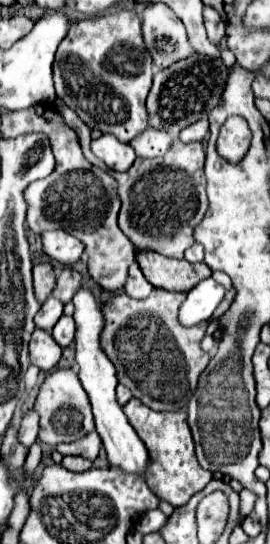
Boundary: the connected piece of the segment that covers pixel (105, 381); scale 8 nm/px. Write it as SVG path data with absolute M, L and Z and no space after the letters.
M86 287L78 289L78 293L74 295L72 301L74 301L74 307L76 307L76 311L74 311L74 321L76 321L74 341L76 341L76 363L80 367L78 375L82 375L82 387L90 397L96 431L98 431L102 443L104 443L108 463L110 463L110 467L116 467L124 473L134 473L134 475L144 477L146 469L150 465L150 457L148 457L148 451L146 451L144 443L140 441L140 437L136 435L132 425L128 423L120 403L116 401L116 385L118 385L116 369L114 369L112 361L106 357L106 353L102 351L102 345L100 345L100 333L104 329L104 315L102 315L100 303L96 301L94 293Z

